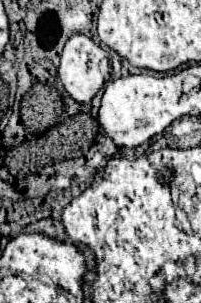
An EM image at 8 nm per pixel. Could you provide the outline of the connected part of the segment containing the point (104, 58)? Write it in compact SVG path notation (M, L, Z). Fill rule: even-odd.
M72 35L60 55L58 77L68 95L78 103L88 103L110 79L108 53L86 35Z

